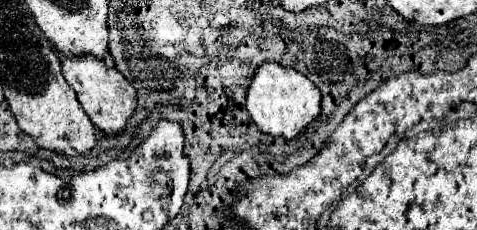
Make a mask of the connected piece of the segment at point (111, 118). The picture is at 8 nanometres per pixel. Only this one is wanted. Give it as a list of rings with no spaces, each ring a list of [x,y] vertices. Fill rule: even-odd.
[[[56,50],[60,62],[62,62],[62,74],[68,82],[68,86],[76,92],[78,102],[90,116],[90,120],[104,132],[104,134],[120,134],[126,126],[126,120],[136,108],[136,90],[132,84],[120,74],[116,66],[108,66],[102,58],[84,54],[84,56],[66,56],[60,50]]]

